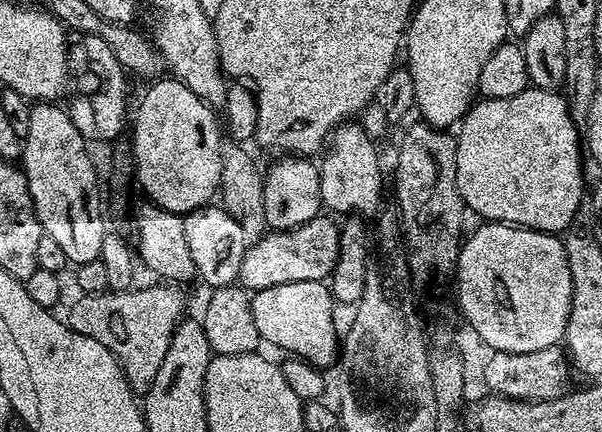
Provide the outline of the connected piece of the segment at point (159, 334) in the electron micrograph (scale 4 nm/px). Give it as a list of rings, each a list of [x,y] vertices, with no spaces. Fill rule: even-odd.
[[[154,282],[151,288],[130,287],[126,292],[97,292],[94,296],[79,295],[78,301],[70,308],[68,323],[76,334],[84,334],[88,338],[96,338],[100,346],[104,346],[118,360],[130,389],[136,394],[146,393],[156,378],[156,370],[160,370],[160,362],[164,362],[164,354],[168,354],[168,346],[172,342],[172,334],[183,319],[182,296],[179,289],[170,282]]]

